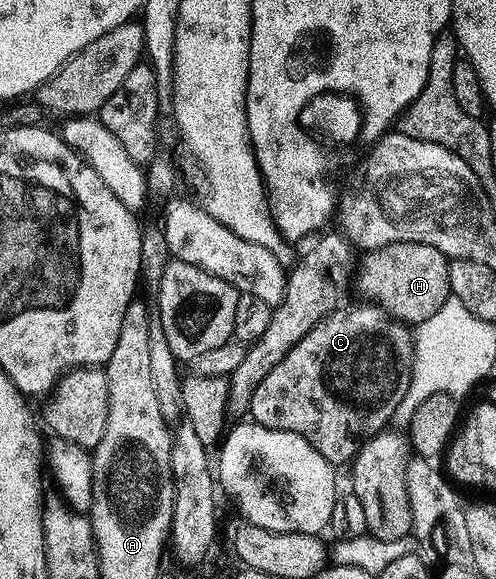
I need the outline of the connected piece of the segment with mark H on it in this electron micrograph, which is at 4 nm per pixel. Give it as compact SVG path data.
M395 243L387 245L383 249L376 249L366 257L368 257L367 266L364 269L362 266L357 281L363 284L364 291L371 296L368 298L374 299L392 317L404 323L418 323L429 319L429 315L433 315L433 311L441 308L447 302L447 298L451 296L449 258L441 251L437 251L437 247L429 247L425 243Z

